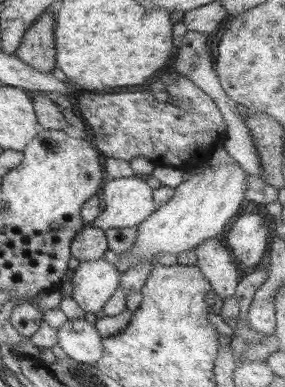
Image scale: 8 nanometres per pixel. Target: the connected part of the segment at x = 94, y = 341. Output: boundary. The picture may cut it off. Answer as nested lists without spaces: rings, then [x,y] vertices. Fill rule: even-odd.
[[[85,318],[69,319],[58,330],[58,346],[68,358],[85,365],[96,365],[103,357],[102,338],[96,326]]]

